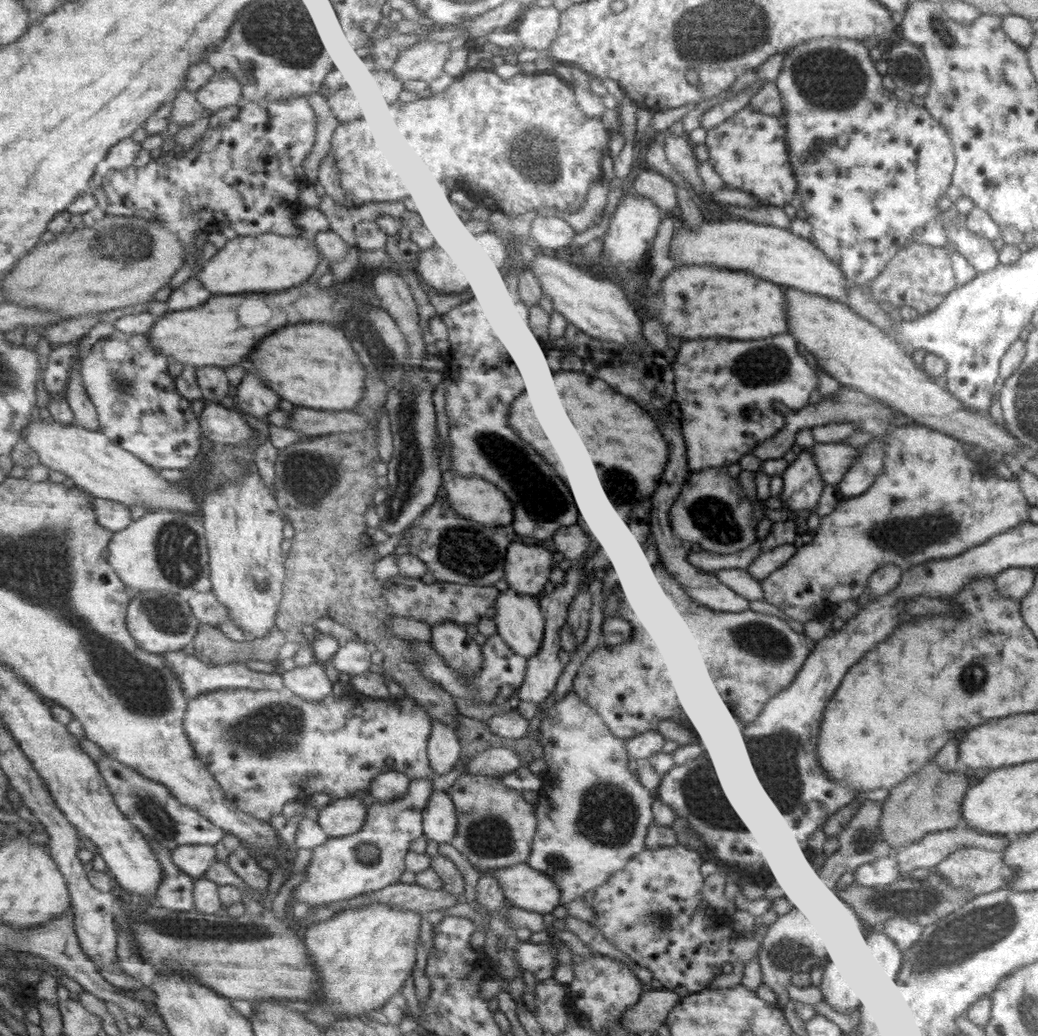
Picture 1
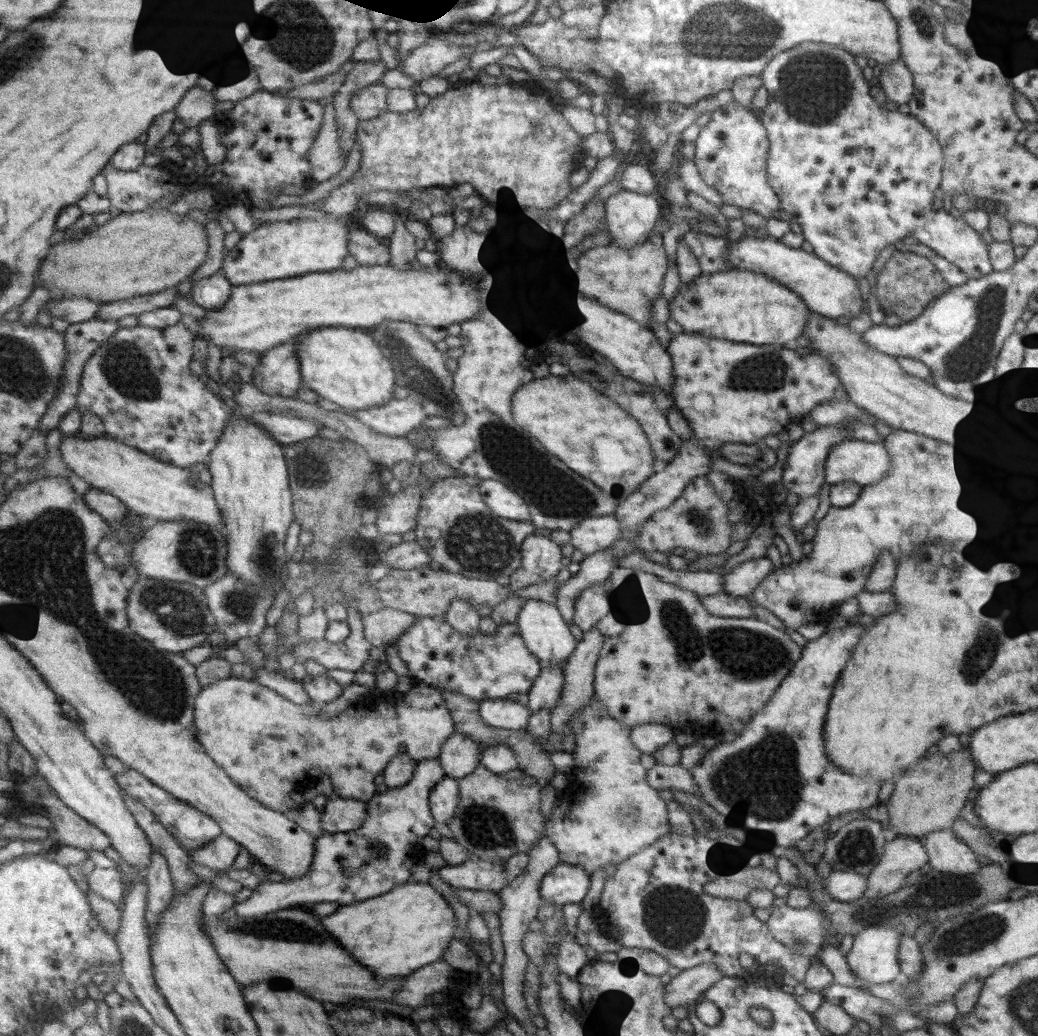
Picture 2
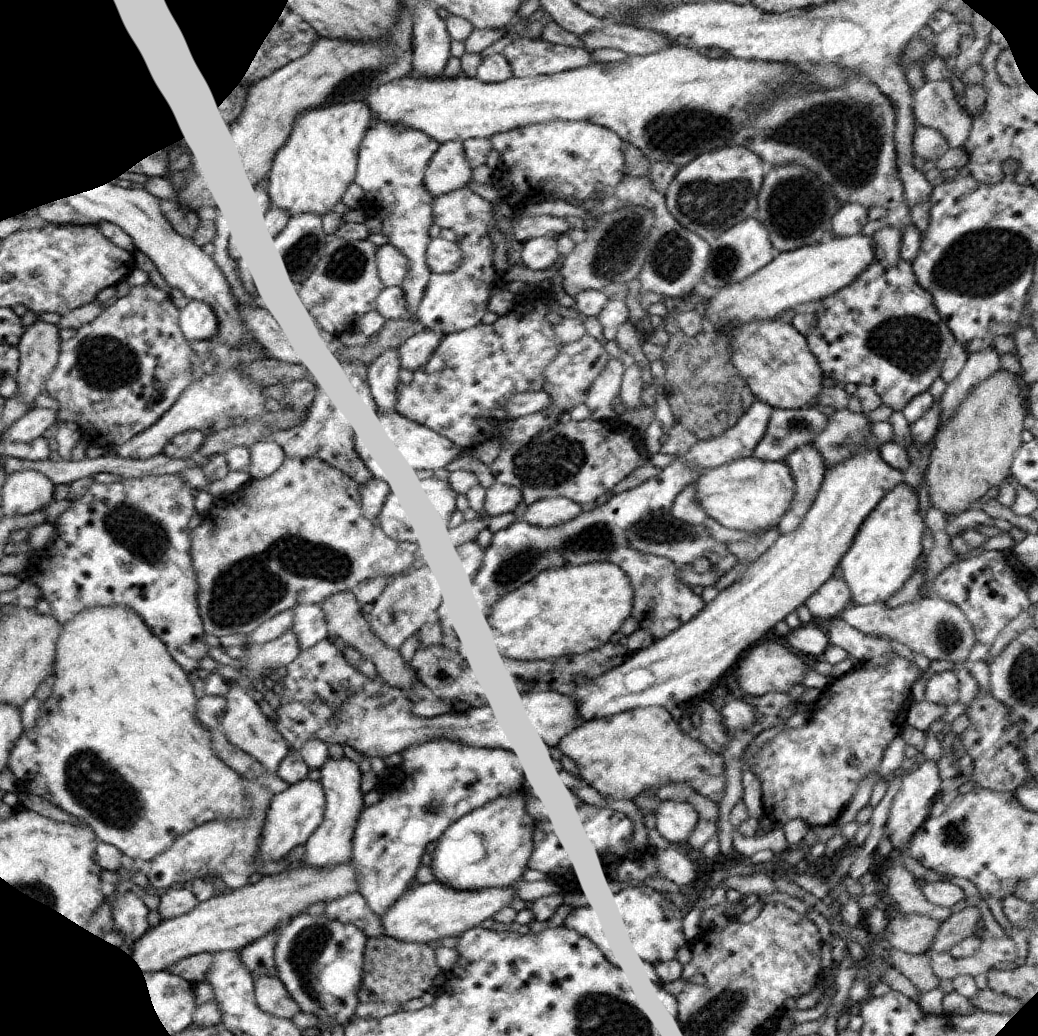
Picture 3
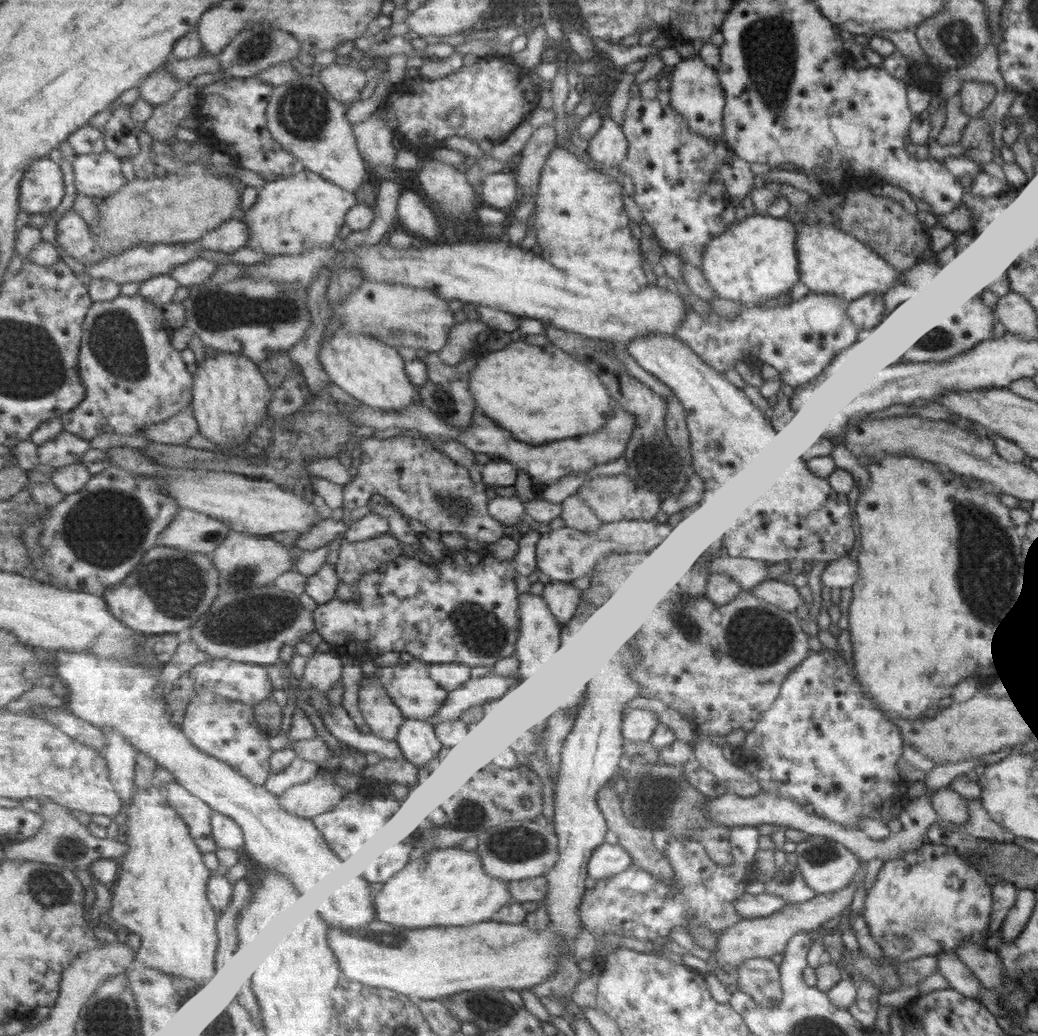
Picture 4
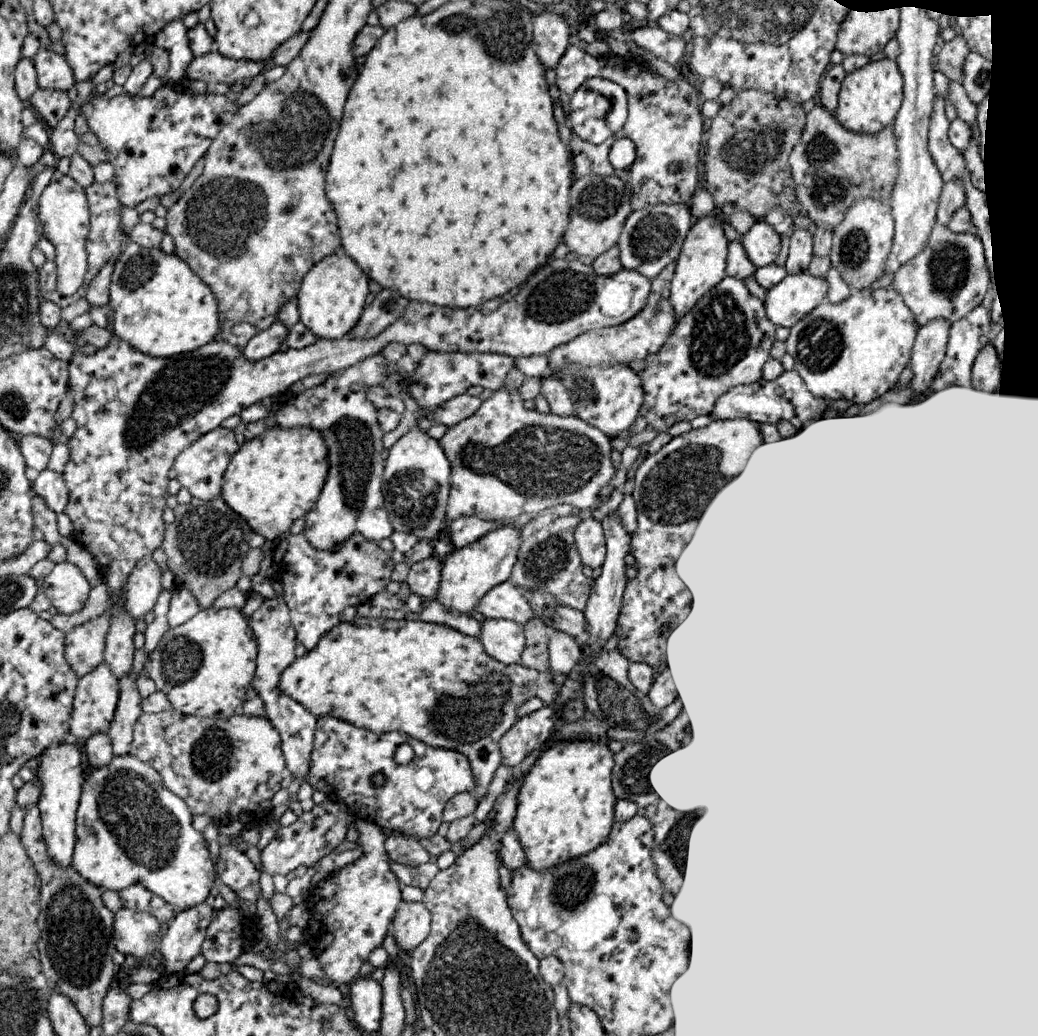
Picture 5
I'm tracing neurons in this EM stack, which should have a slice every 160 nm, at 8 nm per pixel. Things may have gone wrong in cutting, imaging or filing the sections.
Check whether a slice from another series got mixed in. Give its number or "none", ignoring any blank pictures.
5

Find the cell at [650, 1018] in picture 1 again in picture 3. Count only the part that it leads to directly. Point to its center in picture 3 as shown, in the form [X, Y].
[38, 345]

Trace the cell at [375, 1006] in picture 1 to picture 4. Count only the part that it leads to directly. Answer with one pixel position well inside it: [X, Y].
[449, 889]

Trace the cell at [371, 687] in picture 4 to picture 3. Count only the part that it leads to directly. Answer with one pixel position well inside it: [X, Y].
[442, 256]

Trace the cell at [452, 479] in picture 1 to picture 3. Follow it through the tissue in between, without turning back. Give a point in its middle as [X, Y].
[551, 512]

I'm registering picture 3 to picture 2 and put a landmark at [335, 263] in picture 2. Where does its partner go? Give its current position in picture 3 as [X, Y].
[851, 554]

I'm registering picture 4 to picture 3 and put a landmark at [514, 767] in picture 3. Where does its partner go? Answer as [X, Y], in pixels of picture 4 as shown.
[661, 304]

